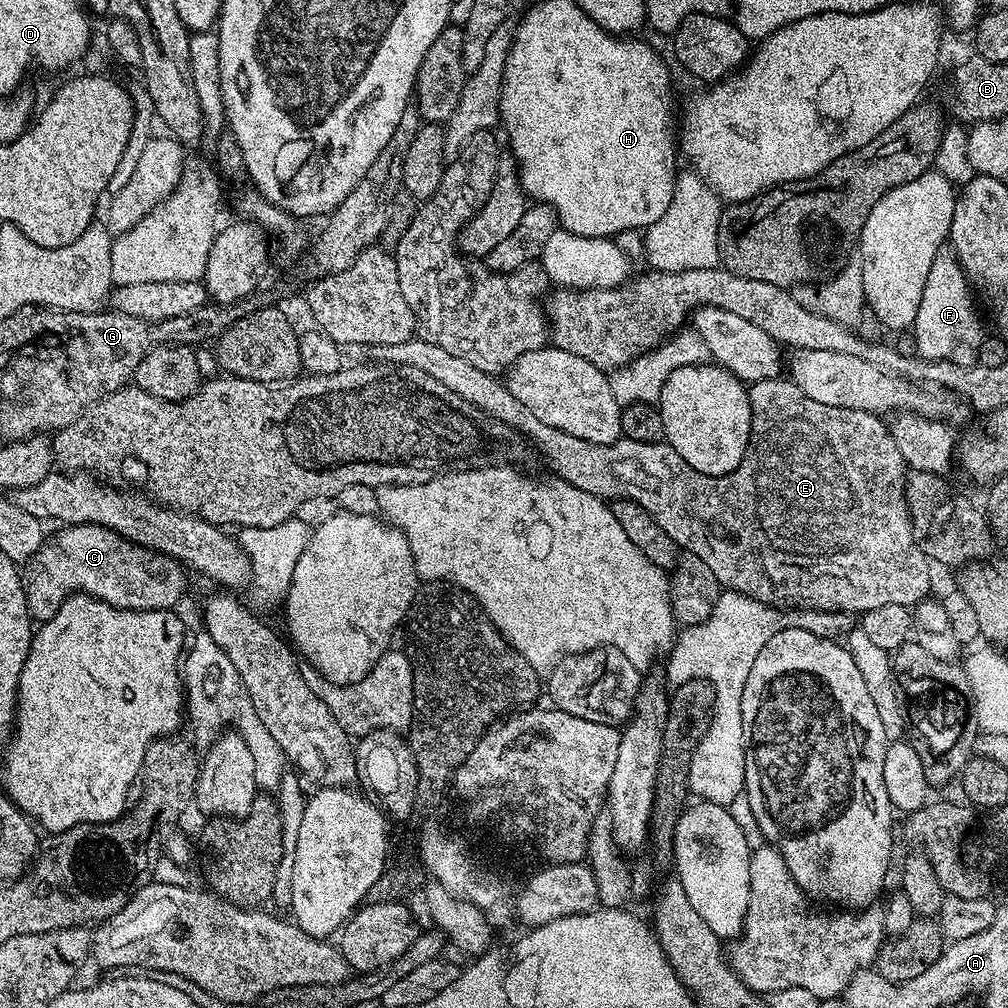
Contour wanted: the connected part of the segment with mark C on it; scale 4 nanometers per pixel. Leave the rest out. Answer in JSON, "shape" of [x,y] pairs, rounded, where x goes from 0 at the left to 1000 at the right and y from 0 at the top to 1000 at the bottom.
{"shape":[[[68,520],[59,525],[61,528],[56,528],[45,535],[44,541],[36,547],[36,549],[29,554],[22,563],[22,574],[24,576],[24,588],[26,589],[26,601],[28,602],[28,608],[32,610],[33,616],[43,617],[54,613],[54,609],[58,609],[58,601],[62,601],[62,597],[66,591],[74,591],[76,587],[84,587],[87,591],[95,591],[101,597],[105,597],[109,601],[114,603],[128,603],[129,605],[157,605],[158,603],[166,603],[168,605],[174,604],[173,601],[183,591],[183,567],[184,564],[180,563],[175,556],[171,554],[163,554],[159,560],[159,571],[154,571],[151,568],[149,561],[143,557],[144,549],[140,547],[138,543],[132,542],[118,529],[112,527],[109,524],[102,524],[100,520]]]}

